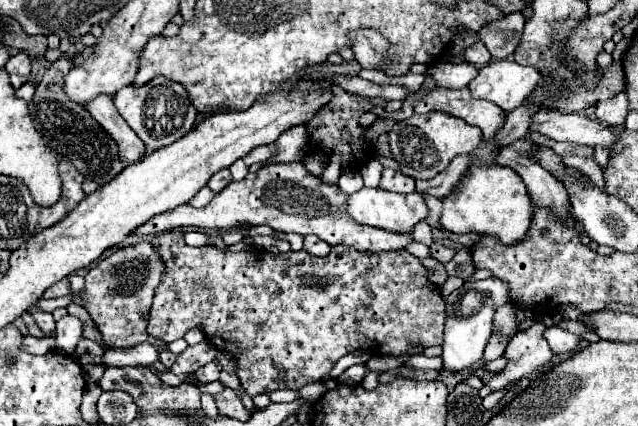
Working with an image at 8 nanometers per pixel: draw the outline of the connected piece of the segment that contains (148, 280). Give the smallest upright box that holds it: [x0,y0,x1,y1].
[37,241,165,347]

